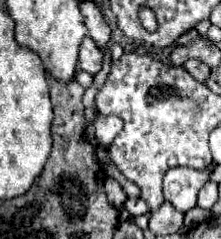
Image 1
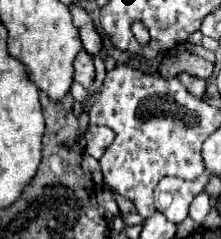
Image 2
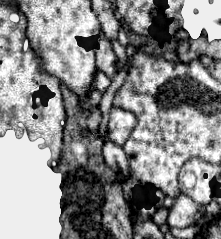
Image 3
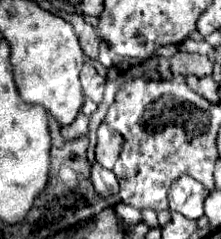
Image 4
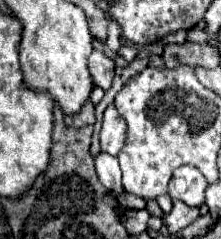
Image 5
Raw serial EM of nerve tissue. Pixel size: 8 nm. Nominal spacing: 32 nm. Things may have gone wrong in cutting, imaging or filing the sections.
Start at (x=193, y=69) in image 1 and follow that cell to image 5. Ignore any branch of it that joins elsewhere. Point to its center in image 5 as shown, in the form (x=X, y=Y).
(x=217, y=80)

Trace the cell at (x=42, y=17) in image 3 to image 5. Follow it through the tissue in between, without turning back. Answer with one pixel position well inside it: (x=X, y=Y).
(x=56, y=46)

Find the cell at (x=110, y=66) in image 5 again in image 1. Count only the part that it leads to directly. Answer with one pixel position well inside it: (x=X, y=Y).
(x=91, y=59)

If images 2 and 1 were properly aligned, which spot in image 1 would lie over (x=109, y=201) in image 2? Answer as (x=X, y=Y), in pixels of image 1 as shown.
(x=118, y=190)

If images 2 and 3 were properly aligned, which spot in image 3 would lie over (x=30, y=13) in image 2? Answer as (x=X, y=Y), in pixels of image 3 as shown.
(x=47, y=1)

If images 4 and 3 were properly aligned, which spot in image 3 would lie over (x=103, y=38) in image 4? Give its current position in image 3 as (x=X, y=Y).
(x=122, y=16)

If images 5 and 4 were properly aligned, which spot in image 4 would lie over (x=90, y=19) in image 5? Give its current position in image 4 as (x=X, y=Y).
(x=81, y=35)

